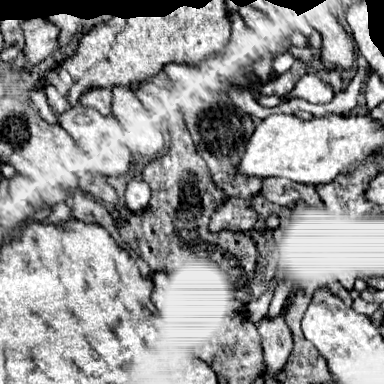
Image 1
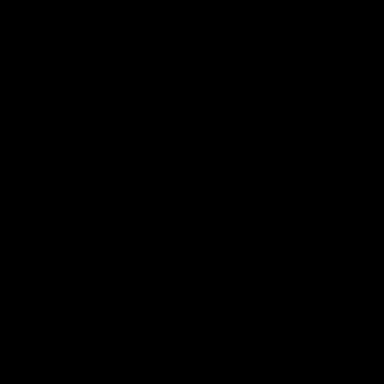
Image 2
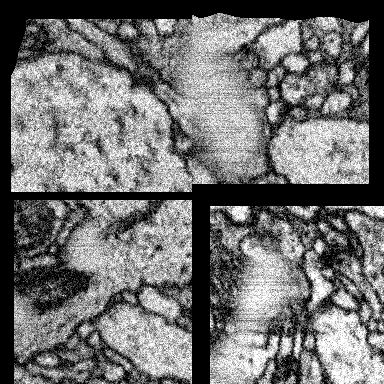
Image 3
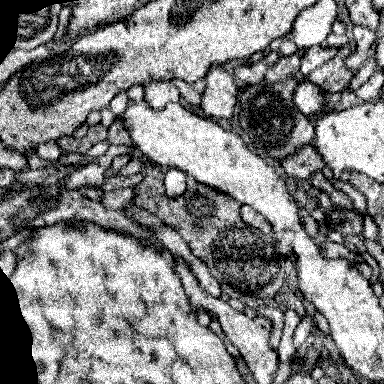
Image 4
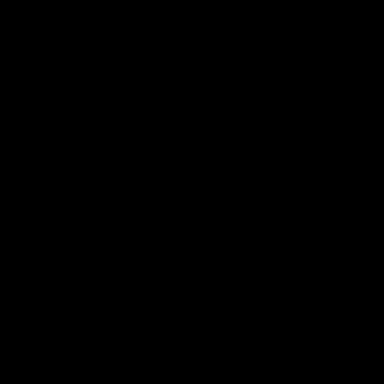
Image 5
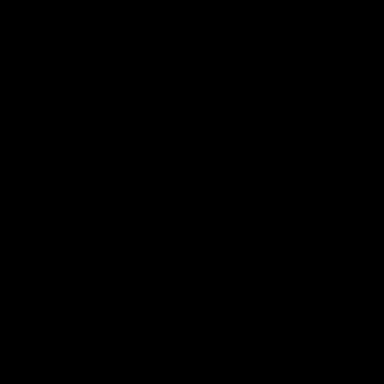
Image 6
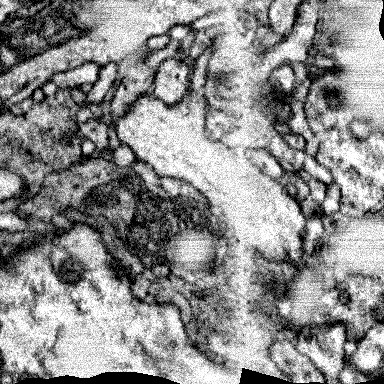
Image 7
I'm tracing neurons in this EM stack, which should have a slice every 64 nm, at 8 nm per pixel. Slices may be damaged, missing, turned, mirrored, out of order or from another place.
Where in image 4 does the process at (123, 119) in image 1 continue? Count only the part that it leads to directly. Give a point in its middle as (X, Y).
(220, 101)

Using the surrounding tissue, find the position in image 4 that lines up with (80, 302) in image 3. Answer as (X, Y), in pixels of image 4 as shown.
(84, 91)

